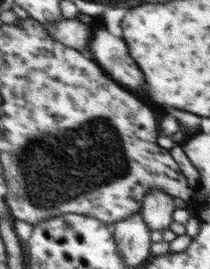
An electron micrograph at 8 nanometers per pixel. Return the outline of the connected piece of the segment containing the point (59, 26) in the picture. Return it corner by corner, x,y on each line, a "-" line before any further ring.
65,18
52,24
44,24
44,26
54,39
58,39
58,42
80,51
86,58
93,58
92,51
90,51
92,30
88,24
84,24
79,19

